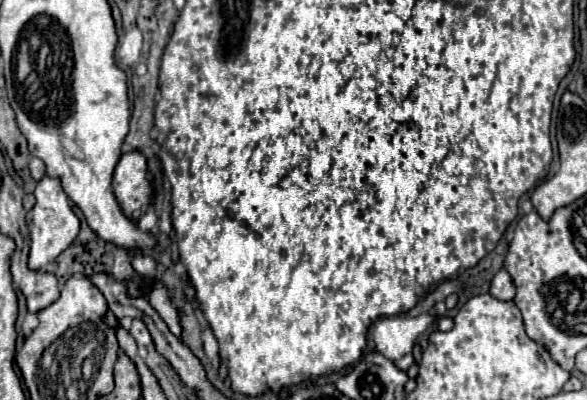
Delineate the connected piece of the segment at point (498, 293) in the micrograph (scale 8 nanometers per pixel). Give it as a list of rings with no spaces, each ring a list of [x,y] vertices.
[[[499,270],[491,280],[491,296],[497,300],[513,300],[515,298],[515,284],[507,270]]]

